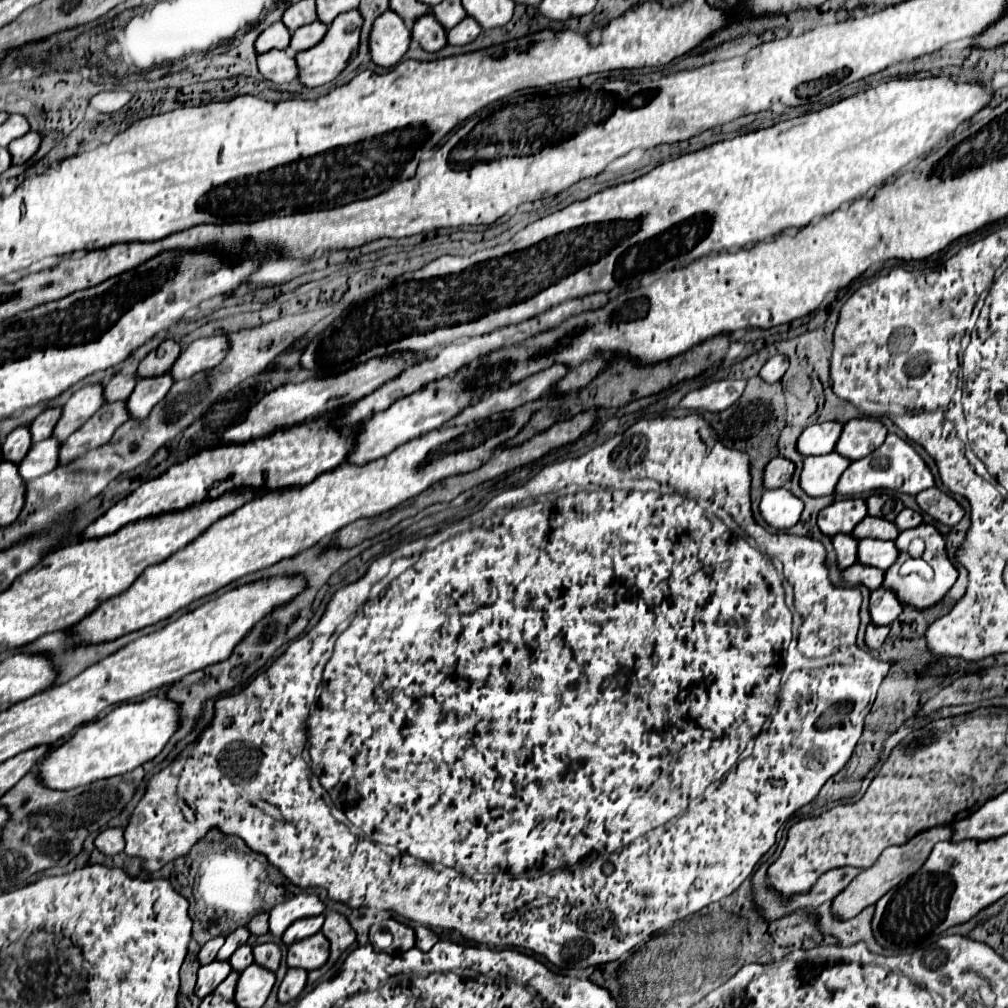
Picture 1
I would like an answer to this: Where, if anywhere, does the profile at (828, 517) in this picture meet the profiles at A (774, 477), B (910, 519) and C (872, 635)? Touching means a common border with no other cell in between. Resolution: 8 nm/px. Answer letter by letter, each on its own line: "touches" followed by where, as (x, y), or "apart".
A: apart
B: apart
C: apart

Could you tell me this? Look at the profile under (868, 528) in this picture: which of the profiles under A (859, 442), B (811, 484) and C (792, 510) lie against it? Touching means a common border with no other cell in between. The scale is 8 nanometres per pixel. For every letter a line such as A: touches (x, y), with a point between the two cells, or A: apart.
A: apart
B: apart
C: apart

